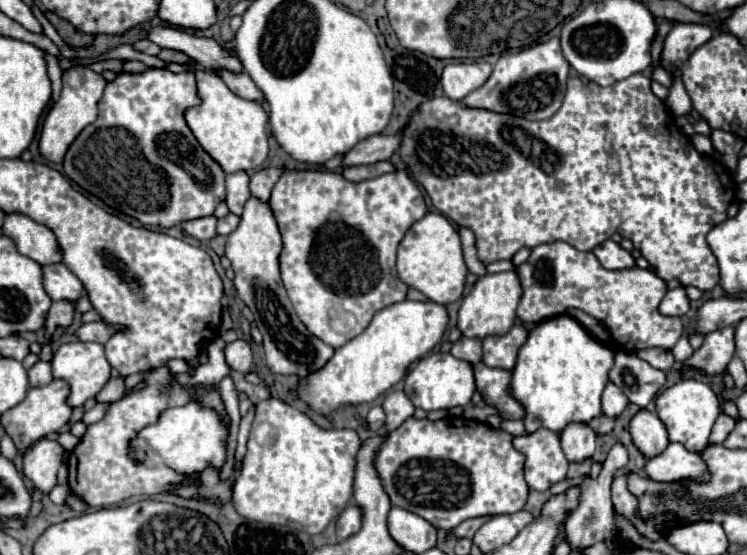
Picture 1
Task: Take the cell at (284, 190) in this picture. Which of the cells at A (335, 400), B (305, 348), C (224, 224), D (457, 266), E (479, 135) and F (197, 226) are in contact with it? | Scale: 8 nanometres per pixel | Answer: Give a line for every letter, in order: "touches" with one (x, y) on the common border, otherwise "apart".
A: touches (370, 322)
B: touches (284, 286)
C: apart
D: touches (397, 250)
E: touches (412, 177)
F: apart

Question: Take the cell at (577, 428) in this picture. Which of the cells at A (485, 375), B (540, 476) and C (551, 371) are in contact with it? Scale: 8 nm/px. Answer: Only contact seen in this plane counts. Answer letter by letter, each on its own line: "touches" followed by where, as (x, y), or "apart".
A: apart
B: touches (562, 448)
C: touches (570, 422)

